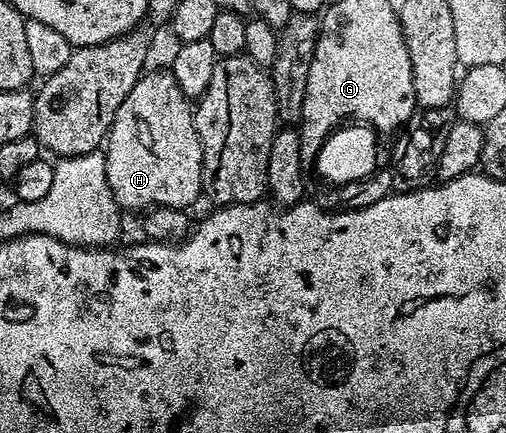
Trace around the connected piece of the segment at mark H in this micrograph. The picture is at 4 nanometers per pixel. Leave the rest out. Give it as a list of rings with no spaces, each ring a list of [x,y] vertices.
[[[145,71],[134,90],[126,94],[126,102],[118,106],[118,114],[114,114],[114,122],[108,131],[103,153],[106,162],[106,182],[110,182],[110,190],[121,209],[147,210],[158,206],[184,210],[189,207],[187,204],[201,199],[204,187],[202,146],[189,97],[184,96],[182,90],[178,90],[178,82],[174,82],[171,71]]]

